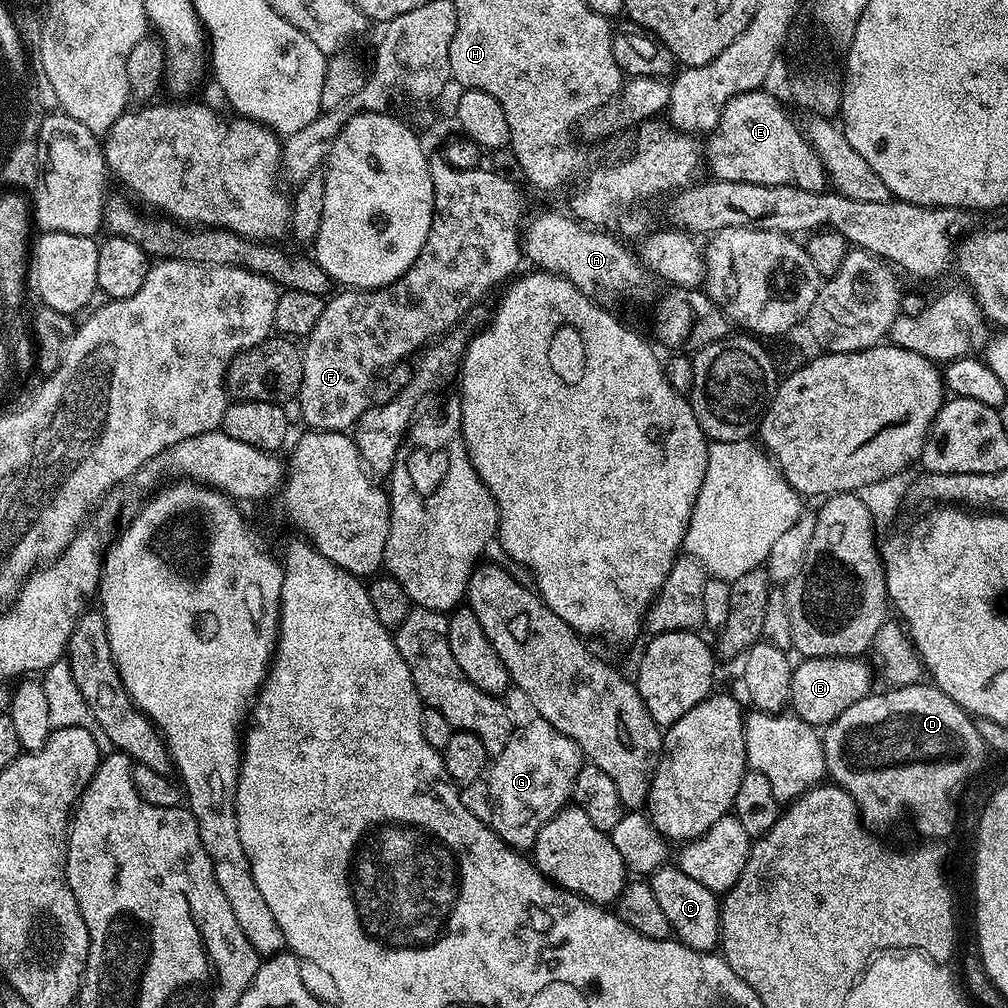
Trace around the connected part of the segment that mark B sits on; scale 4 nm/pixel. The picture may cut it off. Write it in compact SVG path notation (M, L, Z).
M809 656L801 659L792 669L790 682L790 708L796 716L813 726L827 726L831 724L842 710L850 710L854 702L866 698L873 691L872 672L863 664L864 660L854 656Z

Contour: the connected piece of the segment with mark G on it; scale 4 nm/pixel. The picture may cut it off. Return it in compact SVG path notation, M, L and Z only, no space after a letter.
M532 718L529 724L515 729L511 738L506 742L506 750L498 754L491 761L486 772L492 799L492 829L506 841L510 847L517 850L528 850L535 845L536 835L565 807L572 799L574 778L578 778L578 770L586 762L586 757L574 741L566 734L562 734L548 720Z

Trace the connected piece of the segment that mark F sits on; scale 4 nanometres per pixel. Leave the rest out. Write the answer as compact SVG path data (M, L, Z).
M440 154L429 155L428 169L434 182L434 210L430 232L412 265L392 284L381 288L337 291L325 303L318 326L314 326L306 338L305 344L308 345L302 348L304 361L298 401L300 416L308 423L309 429L322 432L351 429L370 407L370 400L364 397L364 387L371 382L376 368L388 368L403 356L410 355L415 348L421 349L442 336L479 296L486 295L495 284L503 285L520 264L522 248L518 236L516 240L516 227L520 224L520 192L515 182L496 172L487 172L484 166L474 170L452 168Z

